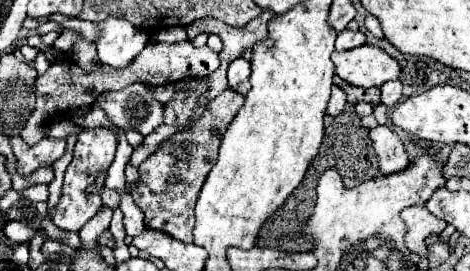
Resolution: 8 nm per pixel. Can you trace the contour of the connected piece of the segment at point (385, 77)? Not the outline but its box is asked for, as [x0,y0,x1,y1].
[332,46,402,88]

